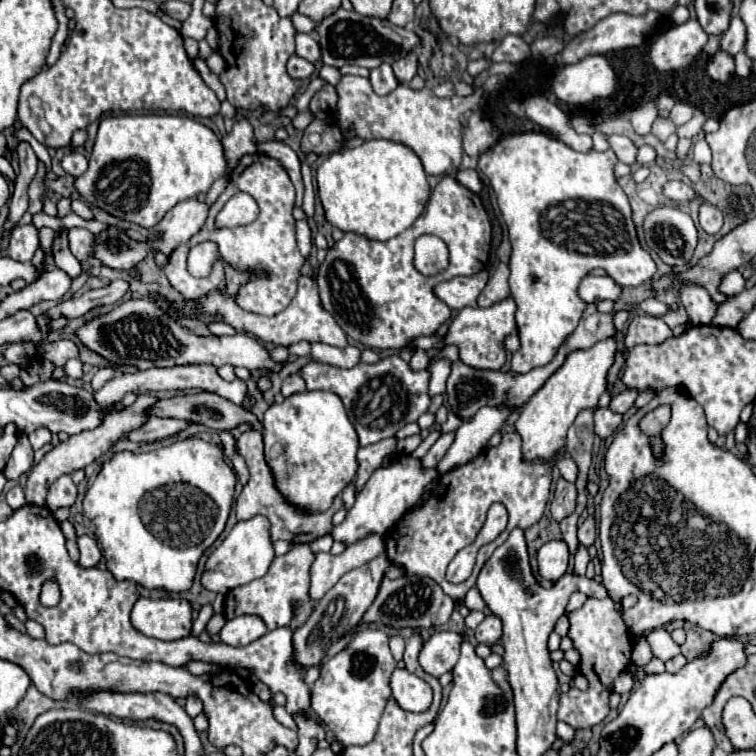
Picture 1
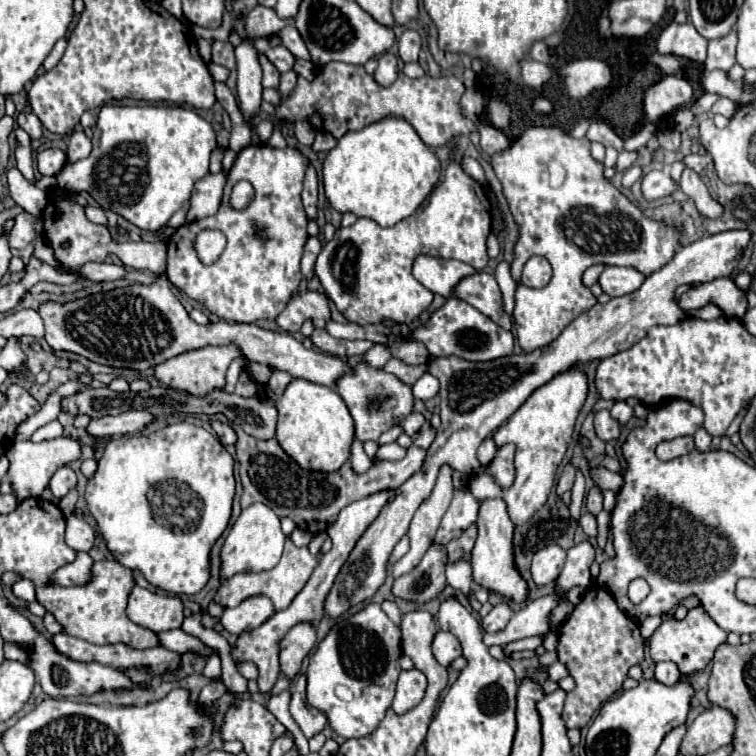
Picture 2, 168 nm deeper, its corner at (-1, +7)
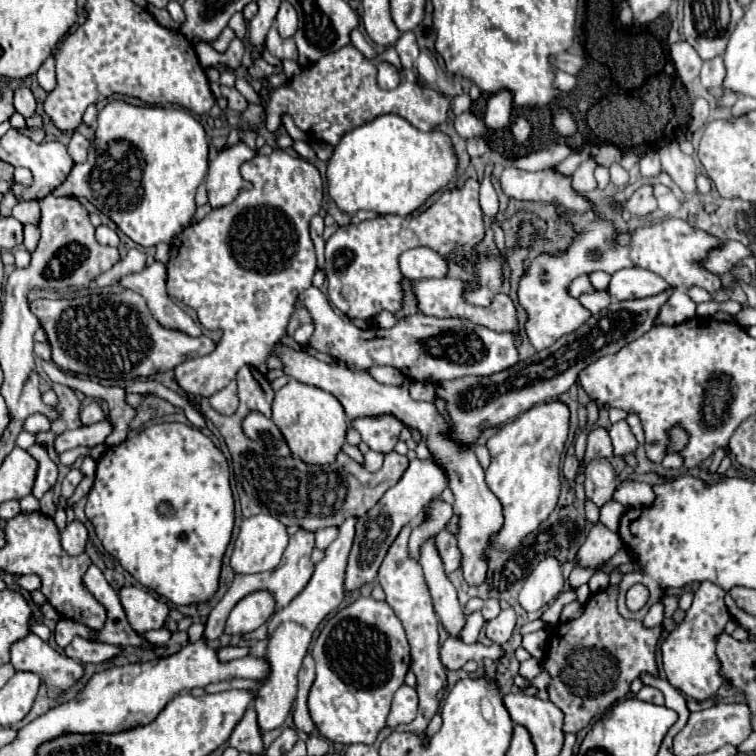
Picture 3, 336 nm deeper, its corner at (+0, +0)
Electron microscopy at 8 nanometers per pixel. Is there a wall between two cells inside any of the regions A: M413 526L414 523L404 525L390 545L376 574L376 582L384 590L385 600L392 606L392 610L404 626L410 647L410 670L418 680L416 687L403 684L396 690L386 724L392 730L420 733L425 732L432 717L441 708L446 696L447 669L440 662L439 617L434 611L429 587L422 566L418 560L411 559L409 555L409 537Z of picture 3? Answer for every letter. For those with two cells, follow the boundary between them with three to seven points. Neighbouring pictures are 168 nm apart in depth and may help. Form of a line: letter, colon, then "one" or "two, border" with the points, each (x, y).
A: two, border (415, 687), (418, 698), (416, 715), (408, 723), (402, 726), (399, 725), (397, 729)

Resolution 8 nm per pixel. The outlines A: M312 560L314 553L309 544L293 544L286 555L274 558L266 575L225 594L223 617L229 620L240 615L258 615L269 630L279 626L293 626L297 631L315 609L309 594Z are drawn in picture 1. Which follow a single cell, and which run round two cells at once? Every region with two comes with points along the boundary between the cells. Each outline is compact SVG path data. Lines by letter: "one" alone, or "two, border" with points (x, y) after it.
A: one

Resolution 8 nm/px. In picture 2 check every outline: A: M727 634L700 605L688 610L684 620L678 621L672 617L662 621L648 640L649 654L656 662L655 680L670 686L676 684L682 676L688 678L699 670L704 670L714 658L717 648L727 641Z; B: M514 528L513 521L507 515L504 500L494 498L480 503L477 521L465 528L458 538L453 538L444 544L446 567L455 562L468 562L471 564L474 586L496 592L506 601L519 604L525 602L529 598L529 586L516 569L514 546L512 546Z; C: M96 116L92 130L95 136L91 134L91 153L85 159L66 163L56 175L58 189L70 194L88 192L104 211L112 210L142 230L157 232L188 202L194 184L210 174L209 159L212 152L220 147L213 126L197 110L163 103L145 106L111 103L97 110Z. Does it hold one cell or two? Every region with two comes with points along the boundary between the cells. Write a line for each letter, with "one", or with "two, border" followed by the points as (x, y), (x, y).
A: two, border (656, 663), (661, 660), (670, 660), (683, 675)
B: two, border (476, 522), (477, 535), (472, 547), (470, 563)
C: one

